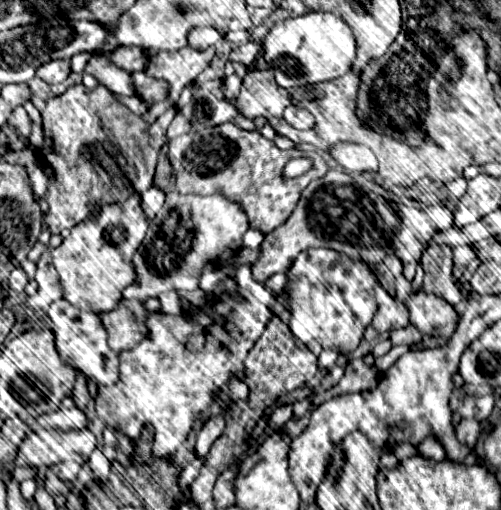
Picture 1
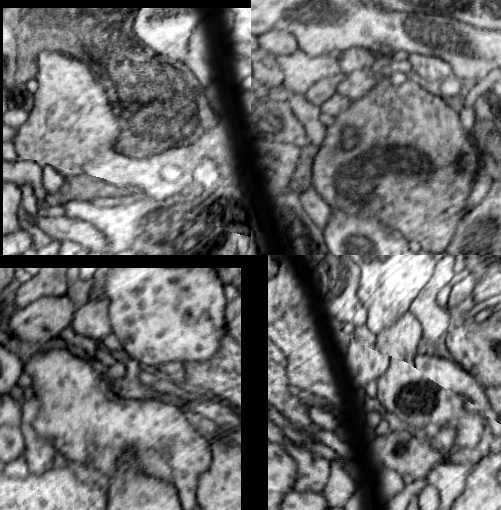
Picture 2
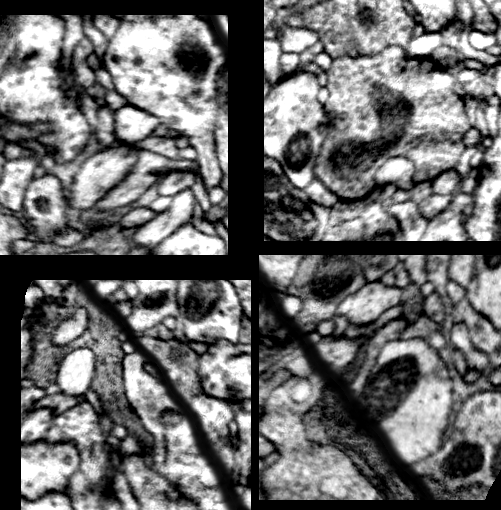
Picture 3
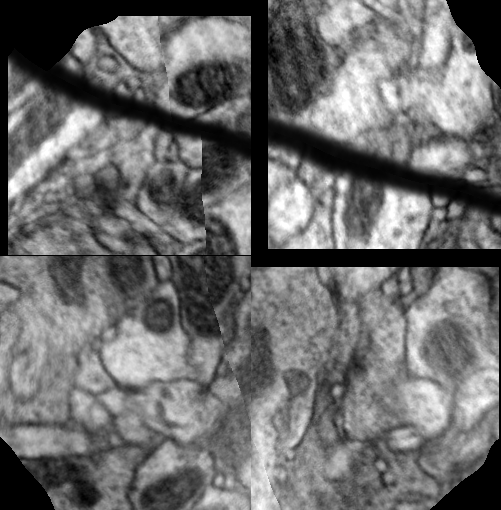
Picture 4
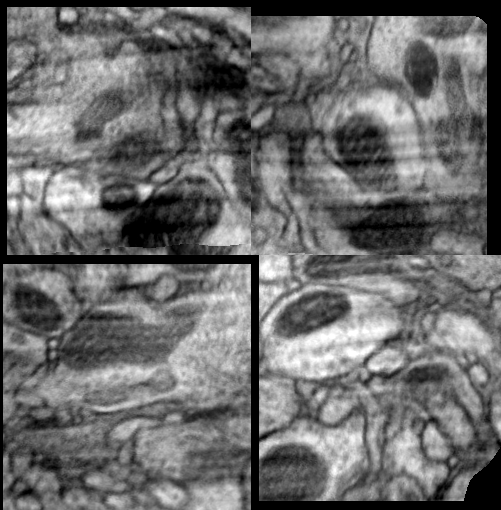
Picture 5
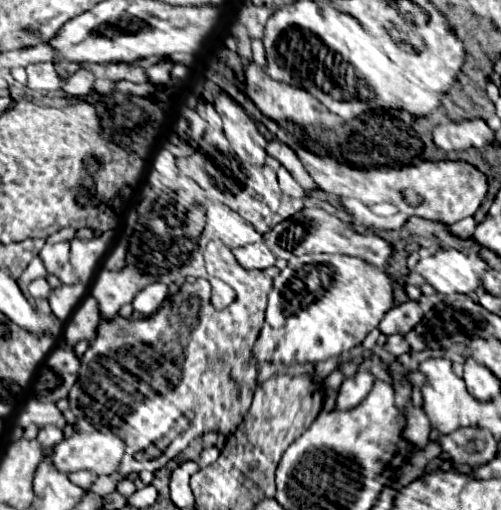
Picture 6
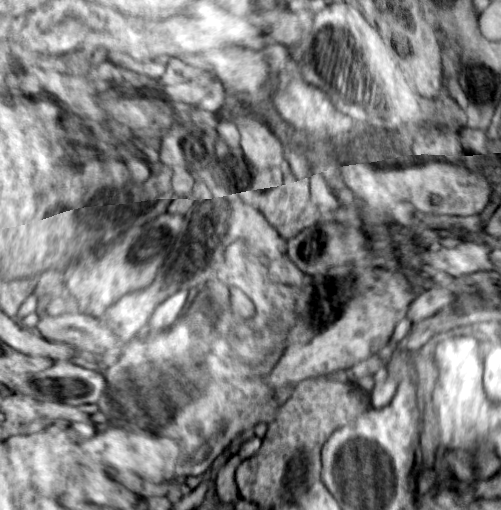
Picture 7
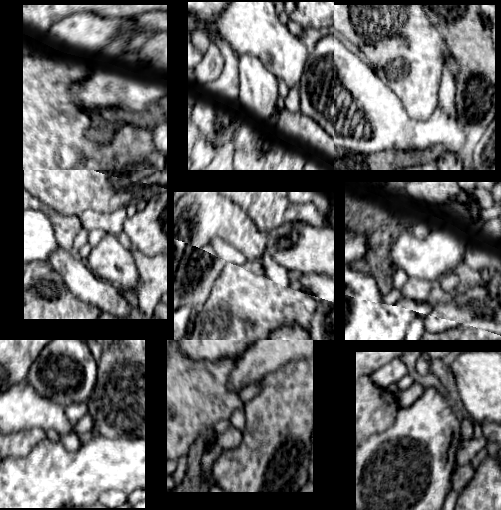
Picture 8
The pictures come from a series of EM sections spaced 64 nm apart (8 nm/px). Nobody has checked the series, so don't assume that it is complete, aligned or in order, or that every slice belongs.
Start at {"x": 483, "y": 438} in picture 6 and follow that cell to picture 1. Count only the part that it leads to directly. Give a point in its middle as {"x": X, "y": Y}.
{"x": 468, "y": 432}

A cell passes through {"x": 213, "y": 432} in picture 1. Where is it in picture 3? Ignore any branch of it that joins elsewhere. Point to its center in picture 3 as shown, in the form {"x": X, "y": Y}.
{"x": 129, "y": 444}

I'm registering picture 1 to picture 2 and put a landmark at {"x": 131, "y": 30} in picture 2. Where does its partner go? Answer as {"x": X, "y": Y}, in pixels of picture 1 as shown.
{"x": 408, "y": 29}

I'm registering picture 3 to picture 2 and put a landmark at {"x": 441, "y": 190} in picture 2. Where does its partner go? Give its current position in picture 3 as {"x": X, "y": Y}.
{"x": 382, "y": 92}

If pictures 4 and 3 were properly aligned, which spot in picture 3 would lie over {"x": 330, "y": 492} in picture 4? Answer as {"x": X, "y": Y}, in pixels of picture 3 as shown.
{"x": 71, "y": 340}

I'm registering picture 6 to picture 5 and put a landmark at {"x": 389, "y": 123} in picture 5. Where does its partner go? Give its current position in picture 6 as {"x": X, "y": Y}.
{"x": 318, "y": 28}

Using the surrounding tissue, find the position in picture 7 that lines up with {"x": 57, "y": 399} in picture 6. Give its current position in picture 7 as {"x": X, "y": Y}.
{"x": 84, "y": 404}

